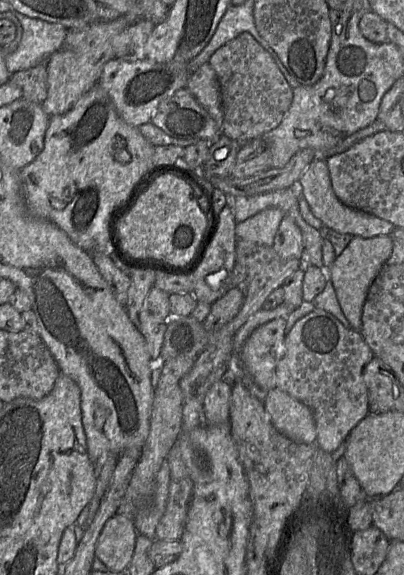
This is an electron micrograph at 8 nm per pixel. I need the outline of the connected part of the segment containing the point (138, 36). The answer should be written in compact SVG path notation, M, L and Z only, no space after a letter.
M140 20L131 24L112 40L114 59L141 61L146 58L145 44L156 24Z

